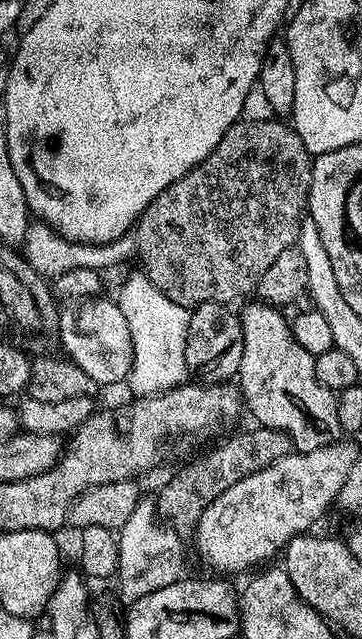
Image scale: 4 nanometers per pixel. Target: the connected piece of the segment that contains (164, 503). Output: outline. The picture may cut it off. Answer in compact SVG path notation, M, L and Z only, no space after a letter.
M257 425L256 430L244 430L233 438L228 438L217 450L188 462L164 487L158 497L158 513L165 522L176 527L181 532L195 531L202 512L214 500L226 492L226 488L234 488L238 480L251 474L262 472L270 464L277 462L293 449L292 442L280 430L271 430Z

